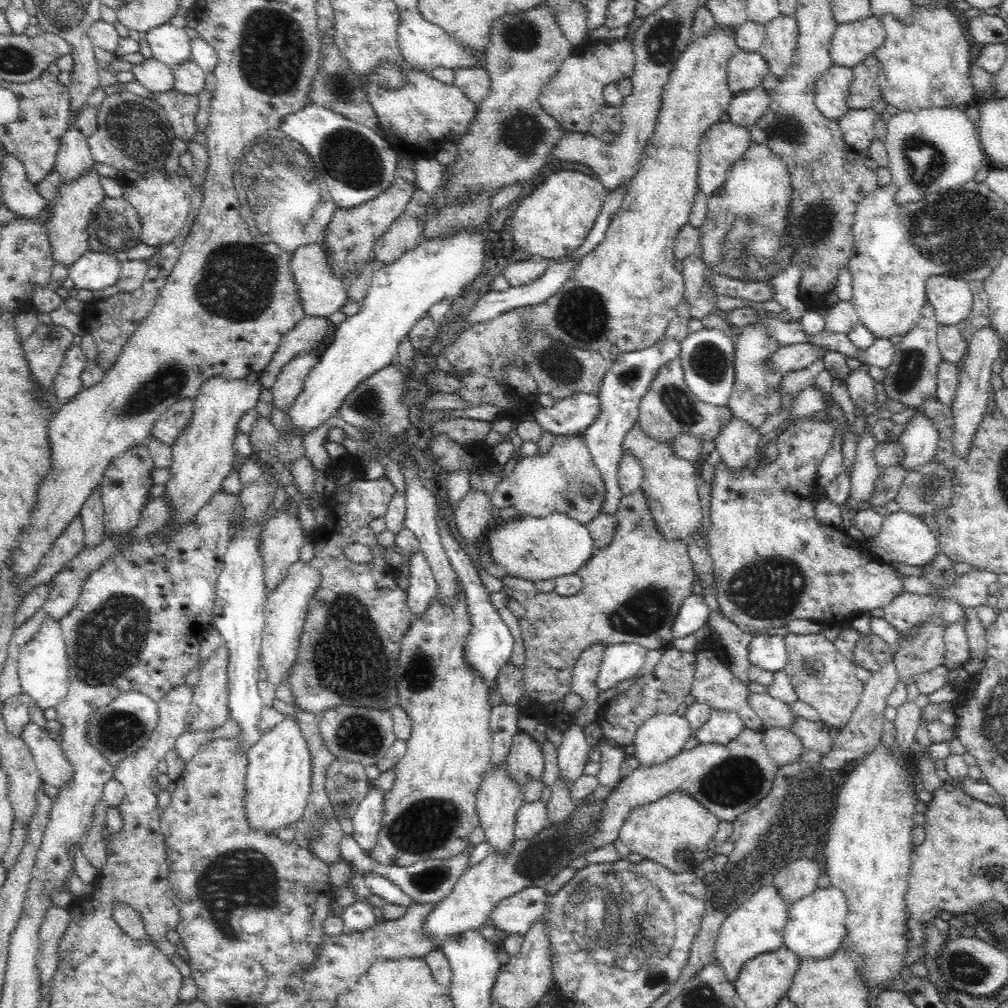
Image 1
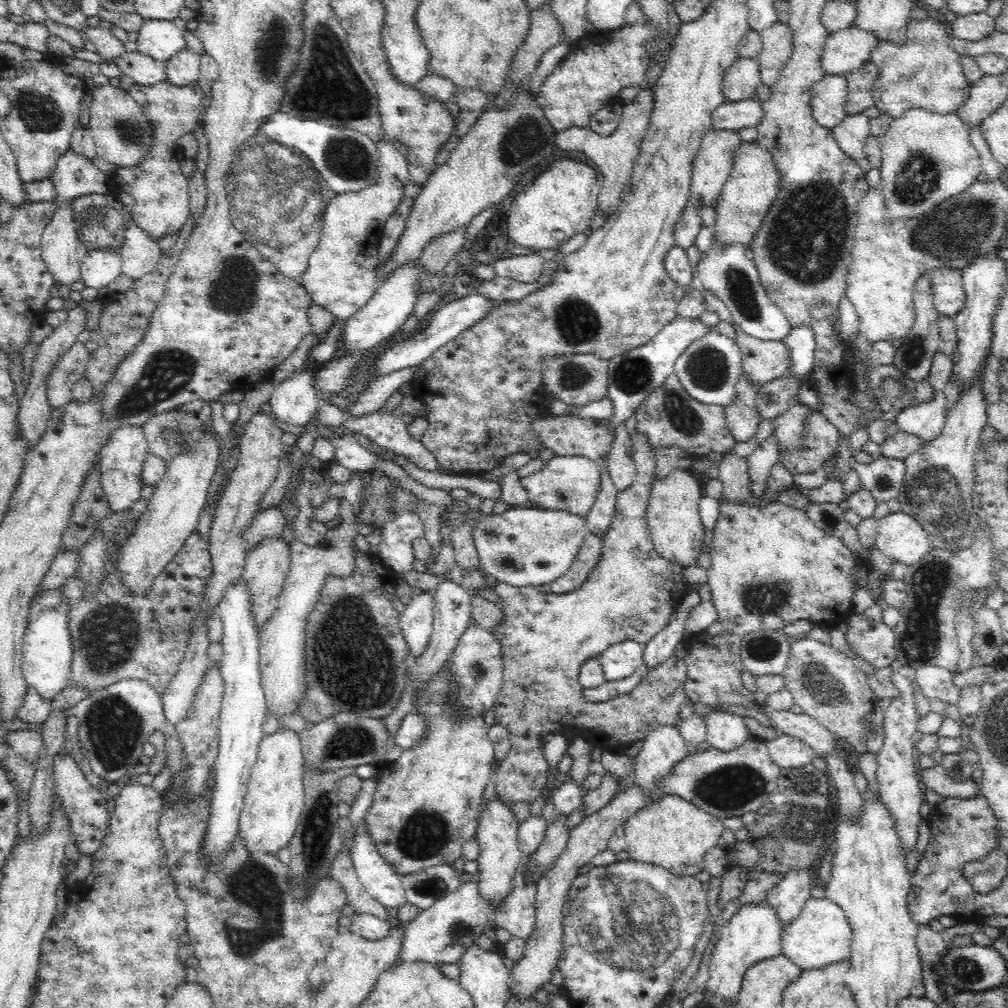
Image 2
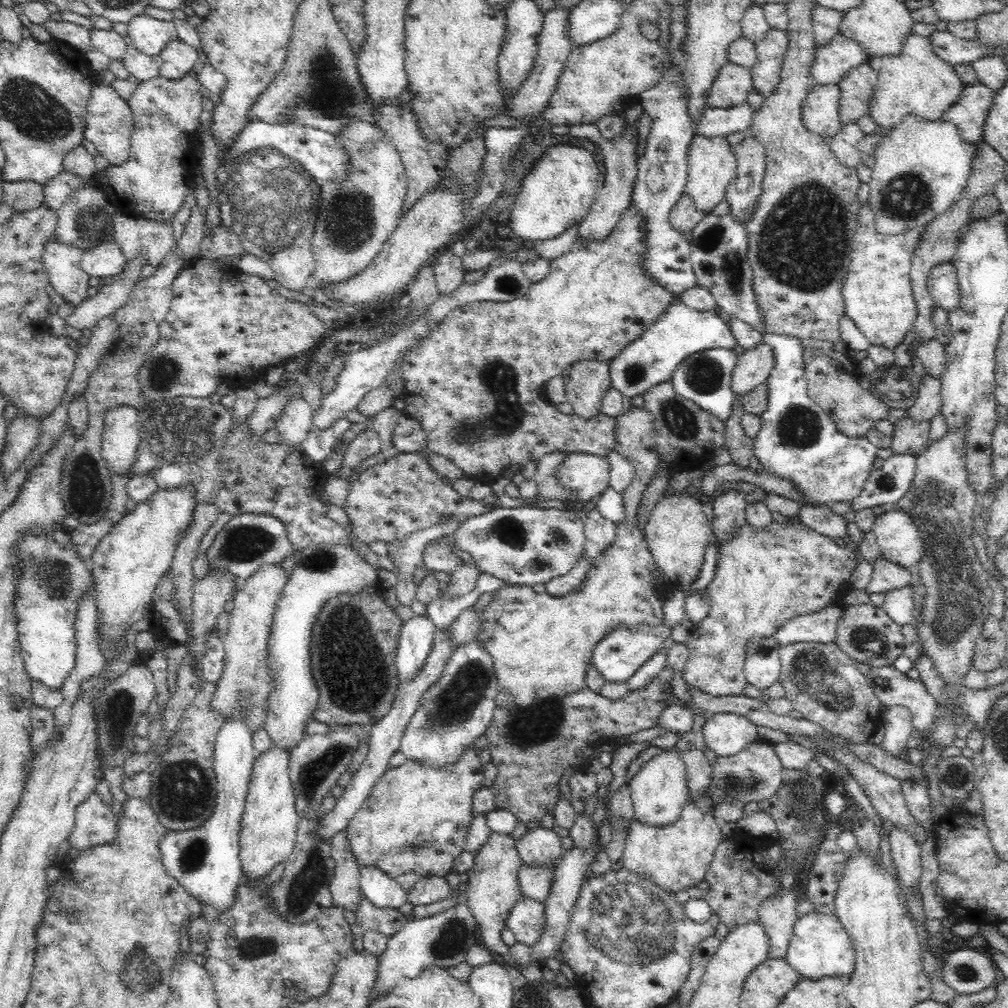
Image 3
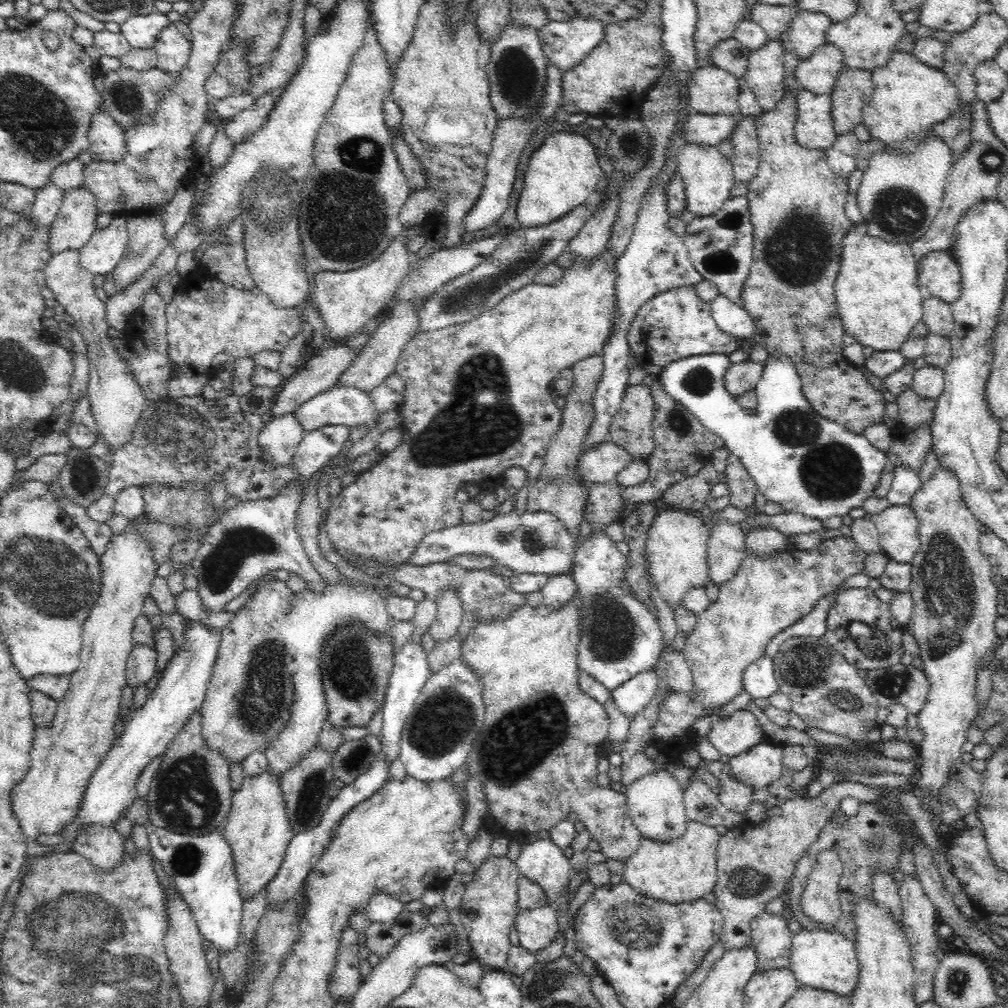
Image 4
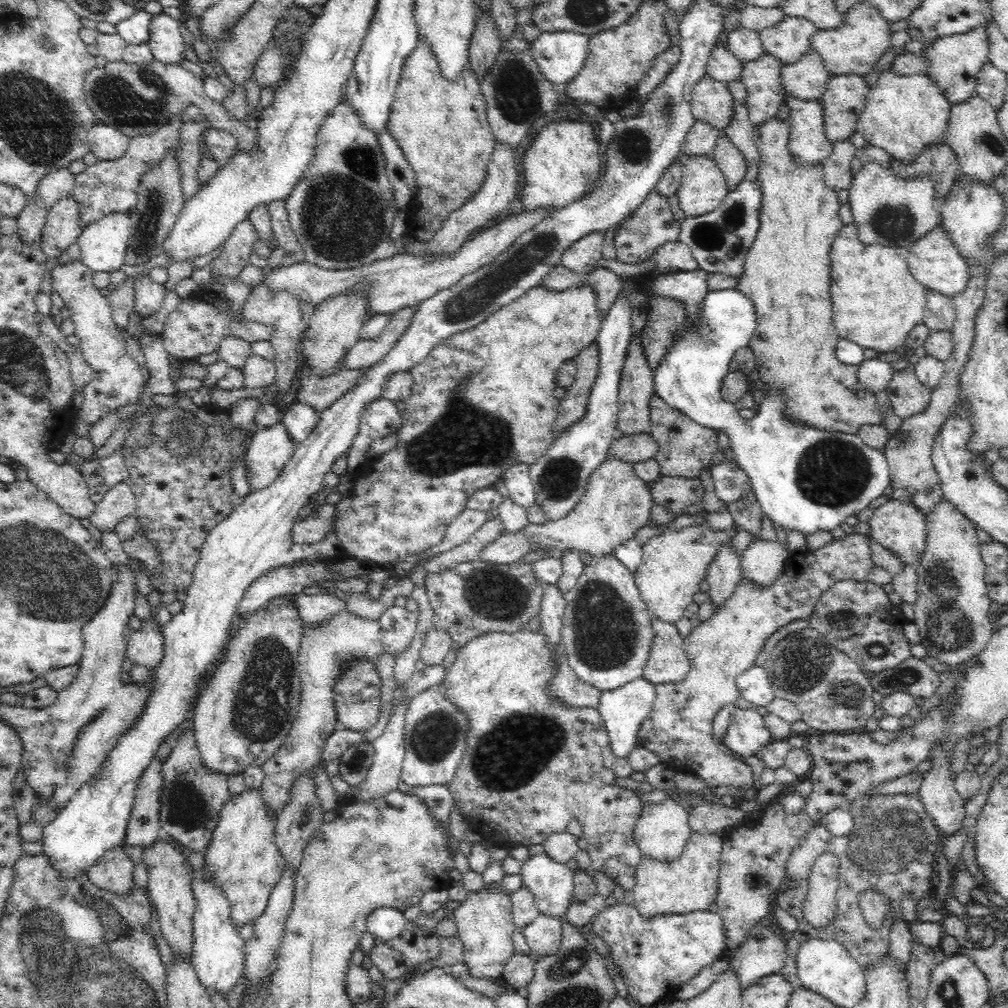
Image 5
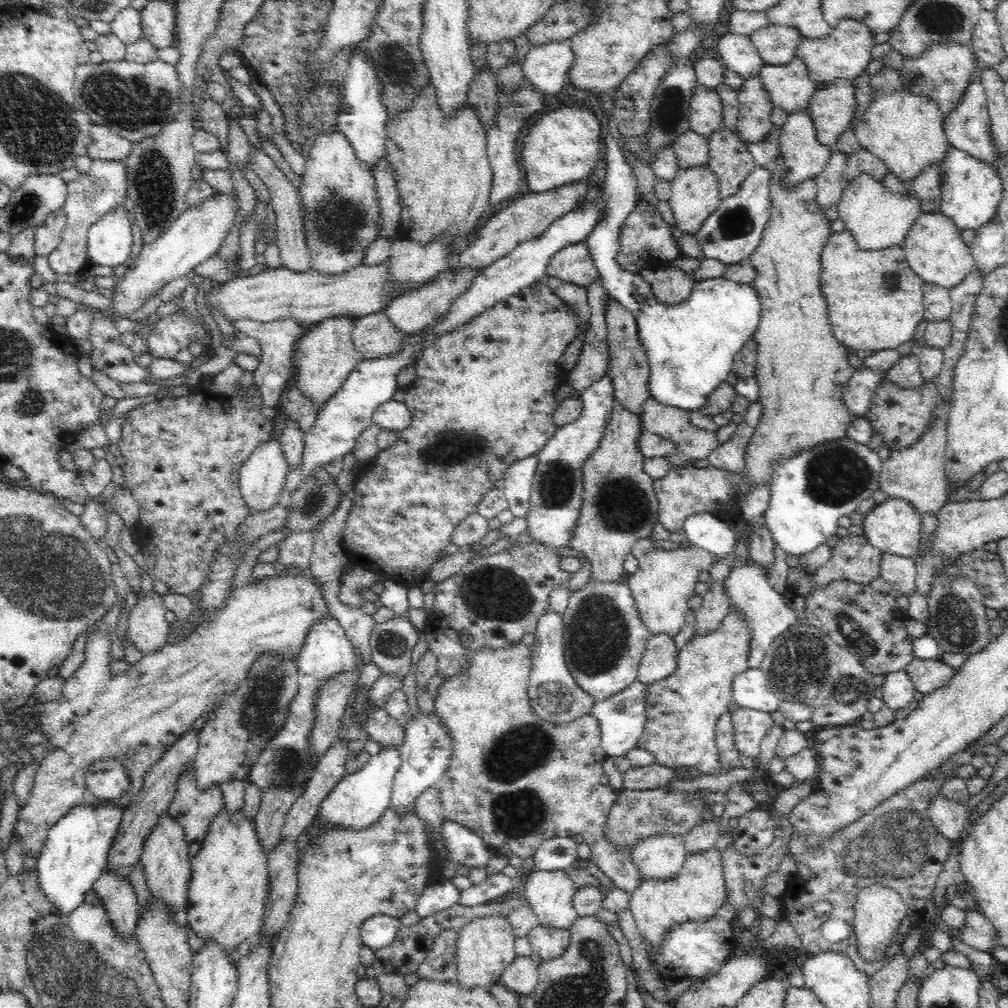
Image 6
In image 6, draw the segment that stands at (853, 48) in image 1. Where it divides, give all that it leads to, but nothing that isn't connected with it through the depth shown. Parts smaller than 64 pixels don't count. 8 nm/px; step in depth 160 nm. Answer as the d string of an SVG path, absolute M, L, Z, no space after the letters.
M798 57L792 58L784 66L765 64L759 68L758 75L771 97L772 108L780 108L786 113L806 110L808 100L819 86L808 76L807 65Z

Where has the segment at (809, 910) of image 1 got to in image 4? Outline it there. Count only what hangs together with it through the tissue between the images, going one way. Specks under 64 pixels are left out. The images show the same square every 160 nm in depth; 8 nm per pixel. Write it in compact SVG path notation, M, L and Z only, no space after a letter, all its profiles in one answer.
M811 926L793 935L789 959L789 969L799 986L825 989L850 997L859 980L859 962L854 944L847 937L830 929Z

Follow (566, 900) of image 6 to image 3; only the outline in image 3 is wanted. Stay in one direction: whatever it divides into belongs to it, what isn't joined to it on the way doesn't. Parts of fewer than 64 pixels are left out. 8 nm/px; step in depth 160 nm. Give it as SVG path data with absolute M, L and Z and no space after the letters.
M528 829L525 835L517 840L521 862L523 865L552 866L554 870L565 851L560 846L561 839L552 829Z

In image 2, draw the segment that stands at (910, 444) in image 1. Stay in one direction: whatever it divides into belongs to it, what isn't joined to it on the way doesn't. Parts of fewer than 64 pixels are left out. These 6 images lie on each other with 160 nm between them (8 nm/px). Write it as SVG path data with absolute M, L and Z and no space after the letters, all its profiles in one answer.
M935 391L930 401L902 409L895 416L895 421L900 430L906 434L918 435L918 438L923 438L922 442L926 445L942 432L946 420L945 401L943 392Z

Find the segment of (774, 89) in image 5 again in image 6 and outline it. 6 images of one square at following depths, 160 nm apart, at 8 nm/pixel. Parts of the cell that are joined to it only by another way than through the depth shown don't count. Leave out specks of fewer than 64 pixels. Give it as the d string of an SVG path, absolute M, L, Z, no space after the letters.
M758 73L742 82L737 92L739 104L734 134L744 145L762 142L771 131L772 101Z

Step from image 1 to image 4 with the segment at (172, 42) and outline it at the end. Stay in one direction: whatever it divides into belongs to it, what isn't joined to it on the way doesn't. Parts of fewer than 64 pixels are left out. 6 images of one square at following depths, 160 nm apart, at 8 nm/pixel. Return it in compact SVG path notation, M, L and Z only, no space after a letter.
M154 11L150 14L127 18L120 26L121 35L136 49L153 49L156 36L164 26L168 26L164 13Z

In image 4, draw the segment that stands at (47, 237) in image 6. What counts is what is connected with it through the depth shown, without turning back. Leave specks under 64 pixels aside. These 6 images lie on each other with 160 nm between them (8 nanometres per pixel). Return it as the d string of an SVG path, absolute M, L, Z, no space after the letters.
M78 187L63 193L62 204L49 226L49 252L80 250L96 230L96 197Z

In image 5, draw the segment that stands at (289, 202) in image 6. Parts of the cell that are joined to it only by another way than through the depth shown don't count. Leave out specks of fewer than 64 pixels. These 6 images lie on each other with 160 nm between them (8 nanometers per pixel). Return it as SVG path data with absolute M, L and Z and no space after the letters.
M154 60L144 64L130 64L116 61L98 68L94 66L87 71L83 80L84 102L88 105L96 122L114 127L129 138L152 136L162 128L171 116L180 113L188 105L197 106L206 115L211 127L226 130L236 139L237 152L252 150L257 144L257 129L246 126L226 111L222 103L218 103L205 93L201 80L191 71L176 64L164 64Z

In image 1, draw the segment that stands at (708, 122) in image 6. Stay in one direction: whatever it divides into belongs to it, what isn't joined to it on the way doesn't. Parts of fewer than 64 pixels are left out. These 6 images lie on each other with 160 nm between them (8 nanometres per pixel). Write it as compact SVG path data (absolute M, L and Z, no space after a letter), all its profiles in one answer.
M736 52L727 66L727 81L733 96L756 88L769 73L767 61L759 53Z

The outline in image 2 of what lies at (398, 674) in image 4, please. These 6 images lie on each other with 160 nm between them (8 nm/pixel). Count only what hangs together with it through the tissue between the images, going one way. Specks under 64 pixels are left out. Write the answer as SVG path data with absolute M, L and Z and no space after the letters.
M426 591L405 606L399 618L400 632L407 641L408 661L416 660L426 649L433 633L434 601Z

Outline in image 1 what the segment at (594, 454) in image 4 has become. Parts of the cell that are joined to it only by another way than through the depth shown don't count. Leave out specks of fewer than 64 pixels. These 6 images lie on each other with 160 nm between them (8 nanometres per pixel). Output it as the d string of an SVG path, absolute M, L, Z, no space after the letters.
M556 436L550 452L543 456L537 454L533 457L523 458L521 462L516 463L514 470L496 485L494 491L488 494L488 497L490 497L490 504L500 510L504 506L515 506L517 516L520 517L535 516L536 518L542 518L558 512L577 520L579 524L585 526L600 513L604 500L604 485L584 440L579 437Z

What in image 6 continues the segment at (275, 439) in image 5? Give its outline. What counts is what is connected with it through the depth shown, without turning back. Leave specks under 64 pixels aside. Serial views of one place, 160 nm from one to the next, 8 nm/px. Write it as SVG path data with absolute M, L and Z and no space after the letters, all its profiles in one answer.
M270 439L256 447L256 450L252 452L239 470L240 494L248 510L262 512L282 503L283 488L285 487L286 475L289 469L286 459L282 455L280 442Z

